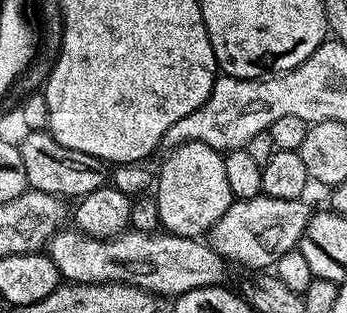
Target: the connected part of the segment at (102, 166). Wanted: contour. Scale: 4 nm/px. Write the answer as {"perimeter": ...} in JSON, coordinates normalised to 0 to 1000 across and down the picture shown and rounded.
{"perimeter":[[[144,419],[81,422],[63,444],[49,470],[61,518],[72,518],[72,569],[98,610],[173,633],[236,633],[311,585],[314,537],[300,514],[268,492],[233,492],[233,479],[199,479],[199,466],[176,466],[150,441]]]}

